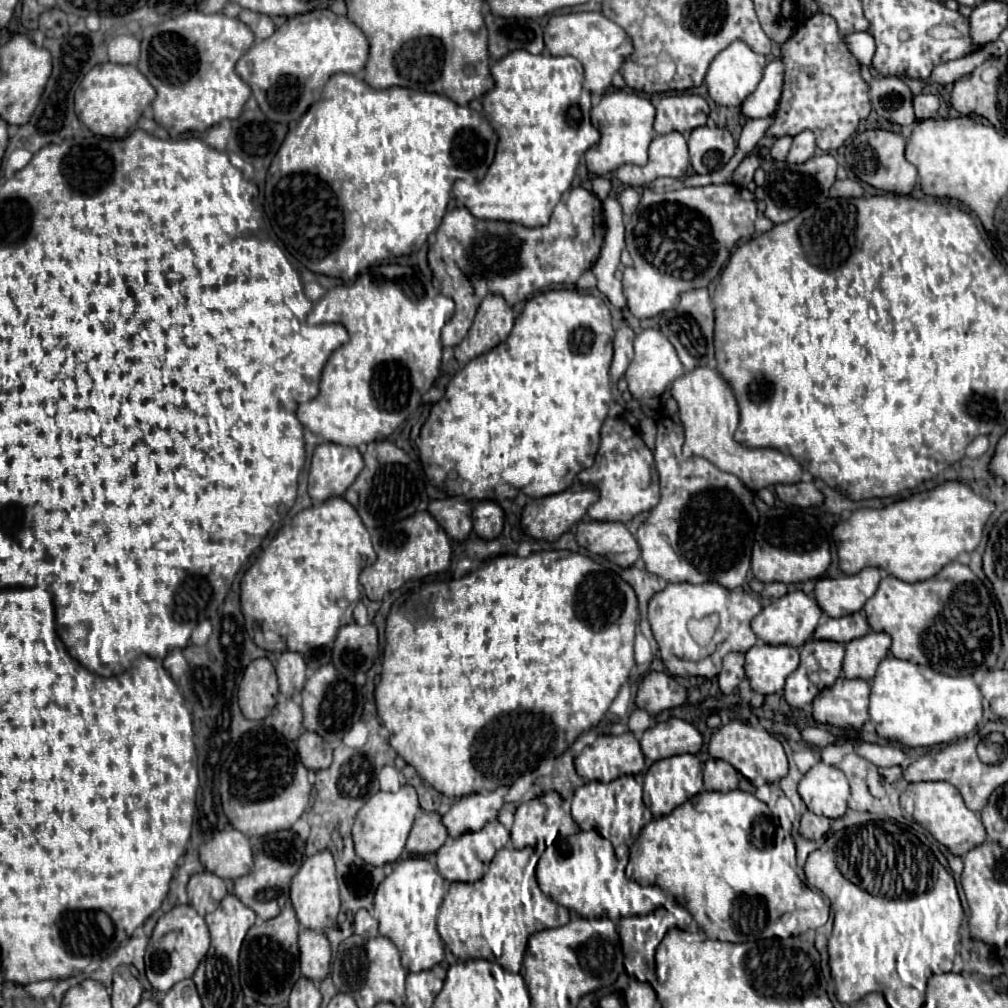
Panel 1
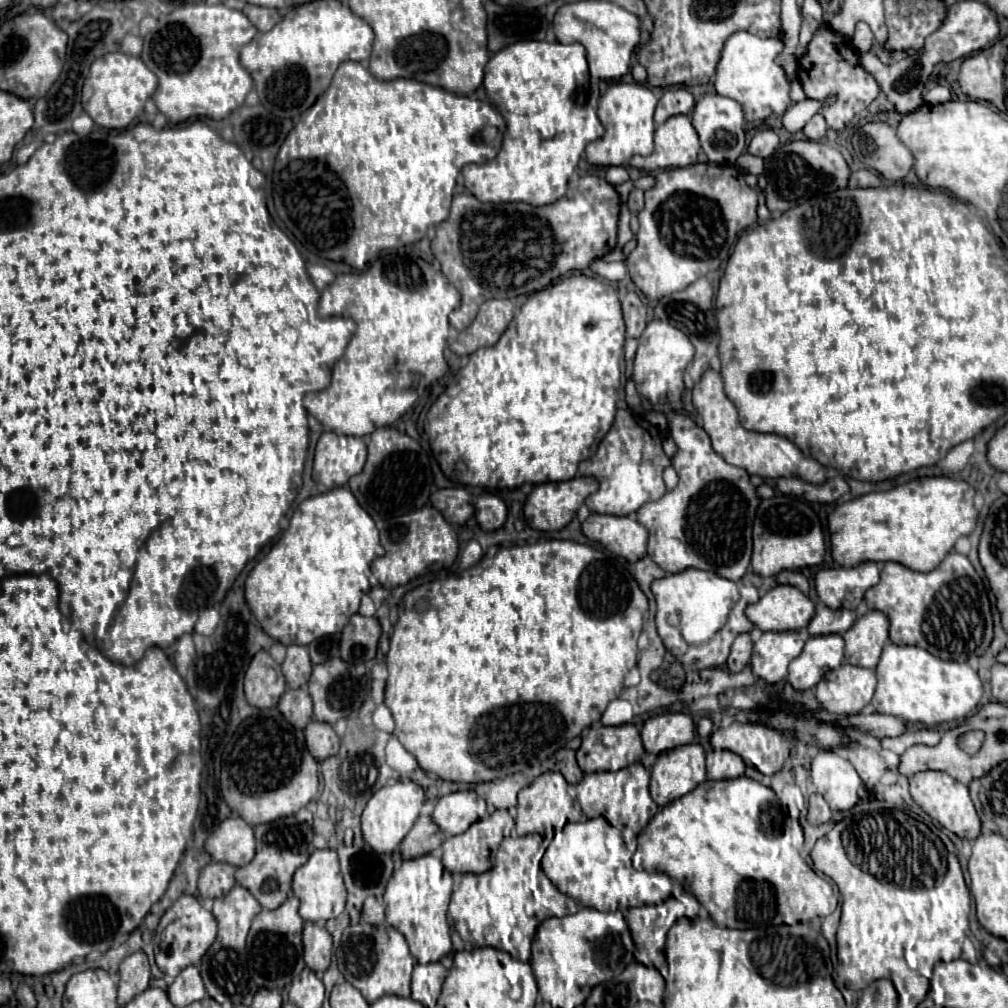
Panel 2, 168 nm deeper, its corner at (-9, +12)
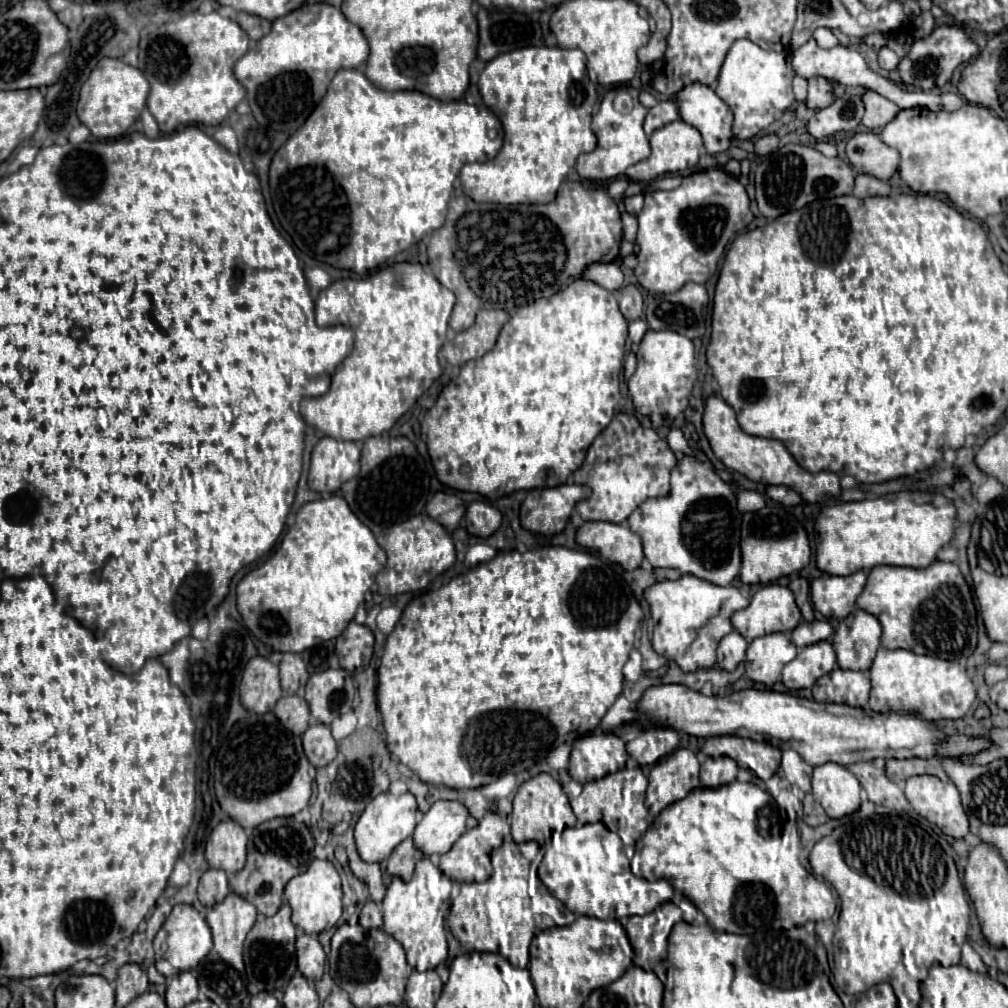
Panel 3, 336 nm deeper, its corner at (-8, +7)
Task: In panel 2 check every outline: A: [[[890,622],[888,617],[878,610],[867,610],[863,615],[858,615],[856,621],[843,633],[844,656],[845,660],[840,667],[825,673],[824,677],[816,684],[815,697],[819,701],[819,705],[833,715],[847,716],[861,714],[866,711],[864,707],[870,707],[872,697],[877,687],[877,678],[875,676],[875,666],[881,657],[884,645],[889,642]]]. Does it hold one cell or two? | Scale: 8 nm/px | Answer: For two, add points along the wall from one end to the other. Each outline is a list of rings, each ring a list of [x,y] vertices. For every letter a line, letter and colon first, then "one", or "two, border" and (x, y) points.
A: two, border (844, 661), (857, 666), (866, 666), (874, 670)

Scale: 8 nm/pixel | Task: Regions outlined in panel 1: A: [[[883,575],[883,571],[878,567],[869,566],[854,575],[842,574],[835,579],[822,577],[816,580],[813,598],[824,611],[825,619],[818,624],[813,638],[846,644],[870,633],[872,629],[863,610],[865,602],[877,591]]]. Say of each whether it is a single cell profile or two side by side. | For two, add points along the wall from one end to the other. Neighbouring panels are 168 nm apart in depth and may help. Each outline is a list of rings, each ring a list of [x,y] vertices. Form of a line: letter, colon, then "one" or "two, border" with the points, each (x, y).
A: two, border (862, 611), (857, 610), (837, 617), (825, 617)

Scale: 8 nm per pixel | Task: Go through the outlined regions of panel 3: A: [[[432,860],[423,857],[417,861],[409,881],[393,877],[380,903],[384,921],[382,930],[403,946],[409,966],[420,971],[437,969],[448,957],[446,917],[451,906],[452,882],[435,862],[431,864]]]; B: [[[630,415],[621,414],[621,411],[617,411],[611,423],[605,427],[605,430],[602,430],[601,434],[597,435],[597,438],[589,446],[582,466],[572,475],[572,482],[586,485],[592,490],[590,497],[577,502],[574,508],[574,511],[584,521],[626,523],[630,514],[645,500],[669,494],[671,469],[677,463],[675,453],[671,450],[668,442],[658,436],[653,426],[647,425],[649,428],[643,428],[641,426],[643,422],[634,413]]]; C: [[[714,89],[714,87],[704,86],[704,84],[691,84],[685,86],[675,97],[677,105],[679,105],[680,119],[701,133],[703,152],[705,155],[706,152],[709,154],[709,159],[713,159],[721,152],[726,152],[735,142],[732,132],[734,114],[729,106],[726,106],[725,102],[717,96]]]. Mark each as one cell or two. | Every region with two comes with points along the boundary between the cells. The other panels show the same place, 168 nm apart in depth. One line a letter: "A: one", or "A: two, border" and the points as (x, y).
A: one
B: one
C: one

